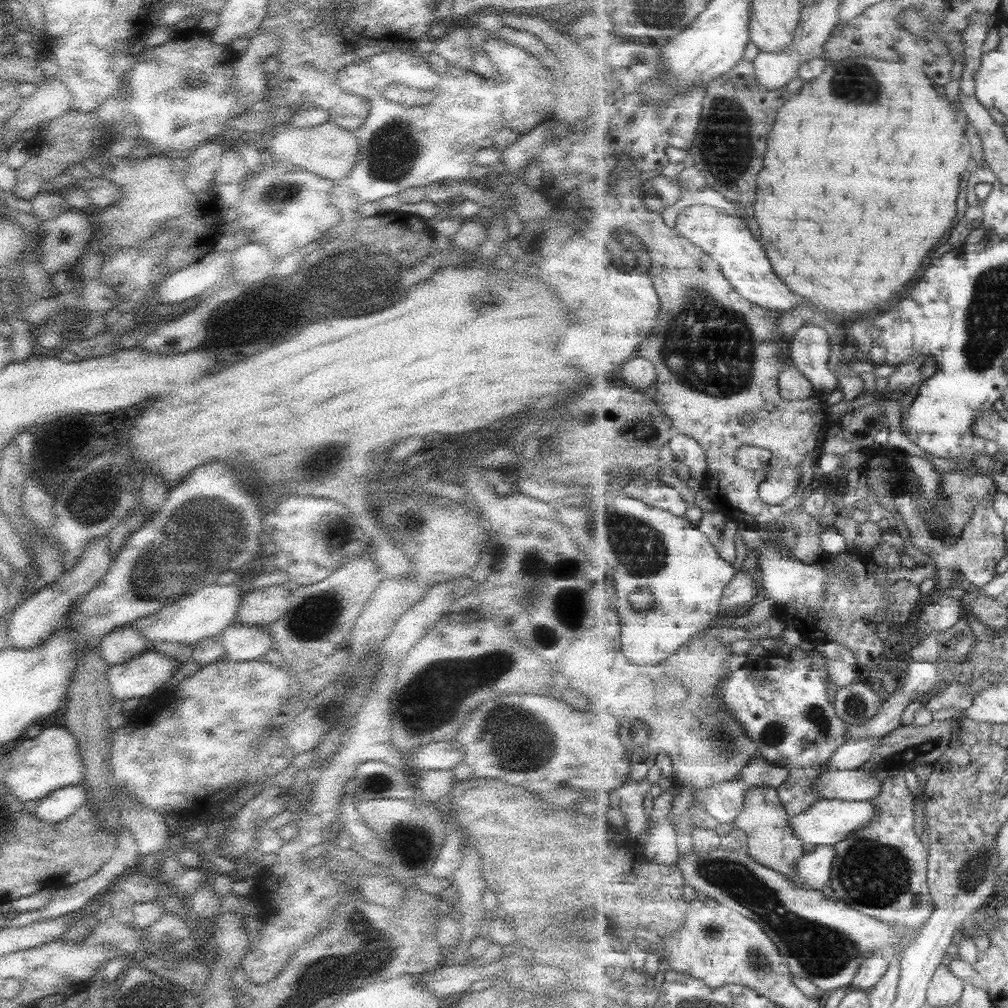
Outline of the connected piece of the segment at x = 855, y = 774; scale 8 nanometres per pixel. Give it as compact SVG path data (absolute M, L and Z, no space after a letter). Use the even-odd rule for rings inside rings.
M862 769L826 772L818 778L813 790L821 800L846 800L867 802L876 799L883 792L883 783L876 774Z

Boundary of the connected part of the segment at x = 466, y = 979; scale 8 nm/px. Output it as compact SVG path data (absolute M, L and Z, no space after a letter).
M499 960L483 965L465 963L450 966L445 964L435 970L426 971L422 975L422 984L442 999L466 992L472 982L488 978L490 974L498 976L500 972L504 972L504 966Z

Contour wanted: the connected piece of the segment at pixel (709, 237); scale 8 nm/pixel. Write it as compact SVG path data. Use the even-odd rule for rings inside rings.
M692 206L680 213L677 222L678 228L682 228L682 235L694 240L694 244L698 244L700 248L706 248L708 255L722 264L722 271L742 296L749 298L754 304L780 313L798 307L804 308L803 299L798 298L792 288L778 278L762 242L756 238L754 230L744 218L732 217L720 211L720 207Z

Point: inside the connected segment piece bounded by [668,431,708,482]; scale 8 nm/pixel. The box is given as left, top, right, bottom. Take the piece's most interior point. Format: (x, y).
(686, 449)

